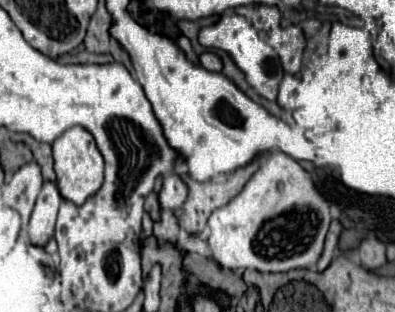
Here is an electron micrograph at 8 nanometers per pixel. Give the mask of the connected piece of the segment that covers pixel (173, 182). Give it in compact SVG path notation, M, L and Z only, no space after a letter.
M172 172L164 176L164 184L162 184L162 190L158 192L158 200L160 200L160 206L168 210L182 206L182 202L186 200L186 186L182 186L182 180L178 178L178 174Z

